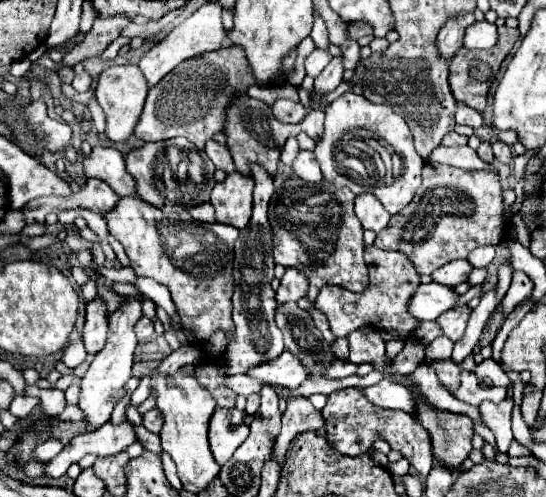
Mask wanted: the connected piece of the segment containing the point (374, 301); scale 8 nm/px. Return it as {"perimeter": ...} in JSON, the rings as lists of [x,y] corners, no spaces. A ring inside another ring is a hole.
{"perimeter":[[[375,247],[365,249],[365,263],[369,267],[371,283],[363,293],[353,293],[339,285],[329,285],[329,287],[325,285],[319,291],[317,299],[313,301],[313,307],[327,315],[335,337],[345,337],[349,335],[349,331],[355,331],[365,325],[377,331],[381,331],[383,327],[385,331],[397,331],[401,335],[411,335],[421,325],[421,321],[415,319],[409,311],[411,295],[415,295],[417,287],[421,285],[419,273],[415,271],[413,263],[403,253],[381,251]]]}

